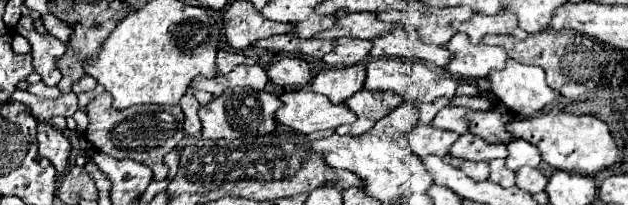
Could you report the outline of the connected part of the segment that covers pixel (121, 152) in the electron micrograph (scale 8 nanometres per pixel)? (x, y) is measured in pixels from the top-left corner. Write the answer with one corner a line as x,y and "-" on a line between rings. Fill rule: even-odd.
104,91
86,105
86,115
90,123
84,137
94,149
114,159
140,161
154,171
154,179
166,179
168,169
162,165
162,159
166,153
176,149
184,137
184,113
180,105
134,105
118,111
112,105
112,95

